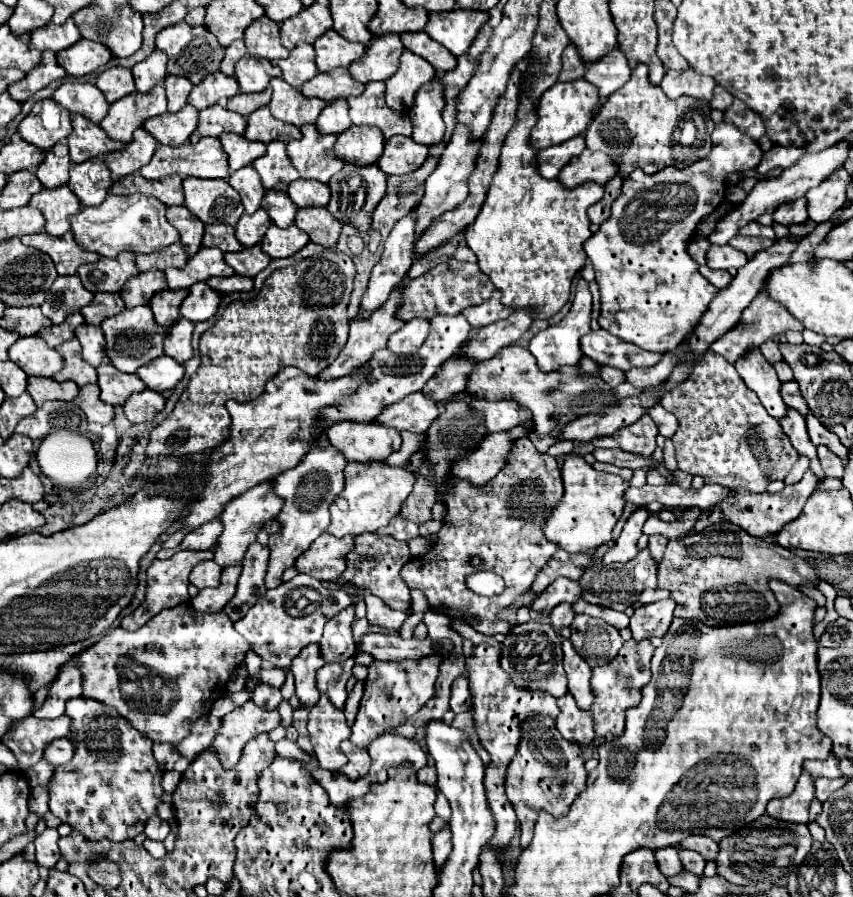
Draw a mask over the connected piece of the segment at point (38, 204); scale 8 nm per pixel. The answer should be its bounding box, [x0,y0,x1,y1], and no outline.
[30,186,80,236]

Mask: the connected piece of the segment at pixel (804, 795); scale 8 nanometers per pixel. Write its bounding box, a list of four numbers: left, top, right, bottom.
[768,772,814,824]

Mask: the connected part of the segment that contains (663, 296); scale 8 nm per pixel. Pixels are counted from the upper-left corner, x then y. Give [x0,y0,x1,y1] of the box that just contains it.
[584,122,762,350]

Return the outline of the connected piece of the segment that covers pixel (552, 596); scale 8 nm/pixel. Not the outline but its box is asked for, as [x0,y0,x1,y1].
[532,578,580,618]

